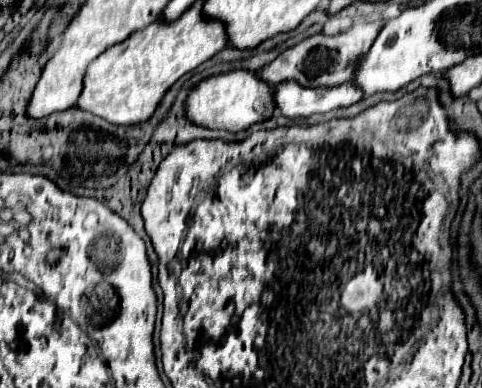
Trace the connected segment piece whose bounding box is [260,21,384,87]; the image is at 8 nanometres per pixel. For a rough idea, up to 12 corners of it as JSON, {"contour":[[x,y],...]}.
{"contour":[[360,21],[286,49],[260,69],[272,87],[354,81],[382,21]]}

